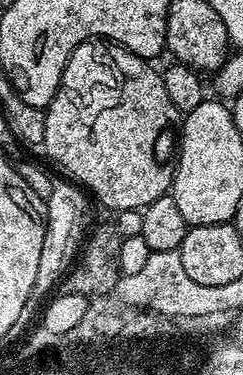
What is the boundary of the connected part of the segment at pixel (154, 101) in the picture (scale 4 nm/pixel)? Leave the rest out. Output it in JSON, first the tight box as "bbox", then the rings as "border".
{"bbox":[44,50,180,211],"border":[[[128,50],[116,53],[116,60],[124,65],[124,73],[132,73],[134,81],[138,79],[140,83],[146,83],[146,93],[144,99],[136,107],[136,117],[134,119],[118,119],[122,117],[120,113],[105,112],[104,114],[92,114],[86,116],[79,112],[77,101],[73,91],[69,87],[59,89],[58,94],[52,98],[48,108],[45,110],[46,122],[44,123],[44,152],[63,169],[61,171],[67,178],[73,179],[82,189],[89,191],[93,196],[98,196],[98,201],[102,205],[107,205],[111,211],[145,209],[156,199],[167,196],[172,189],[172,173],[168,168],[162,169],[158,162],[158,140],[162,137],[162,132],[169,127],[170,121],[177,122],[180,114],[178,109],[168,99],[168,91],[164,91],[161,72],[157,68],[148,71],[151,62],[144,57],[137,57]]]}

